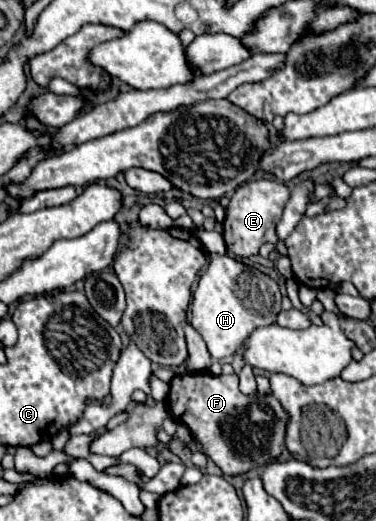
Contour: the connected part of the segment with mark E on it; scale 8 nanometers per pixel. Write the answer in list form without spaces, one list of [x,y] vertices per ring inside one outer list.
[[[261,179],[261,181],[249,181],[241,185],[235,195],[231,197],[231,203],[227,207],[227,217],[223,223],[223,237],[227,251],[237,257],[253,257],[259,253],[259,247],[267,241],[275,243],[275,225],[281,219],[283,207],[289,199],[289,187],[285,183],[277,183],[275,179]]]

